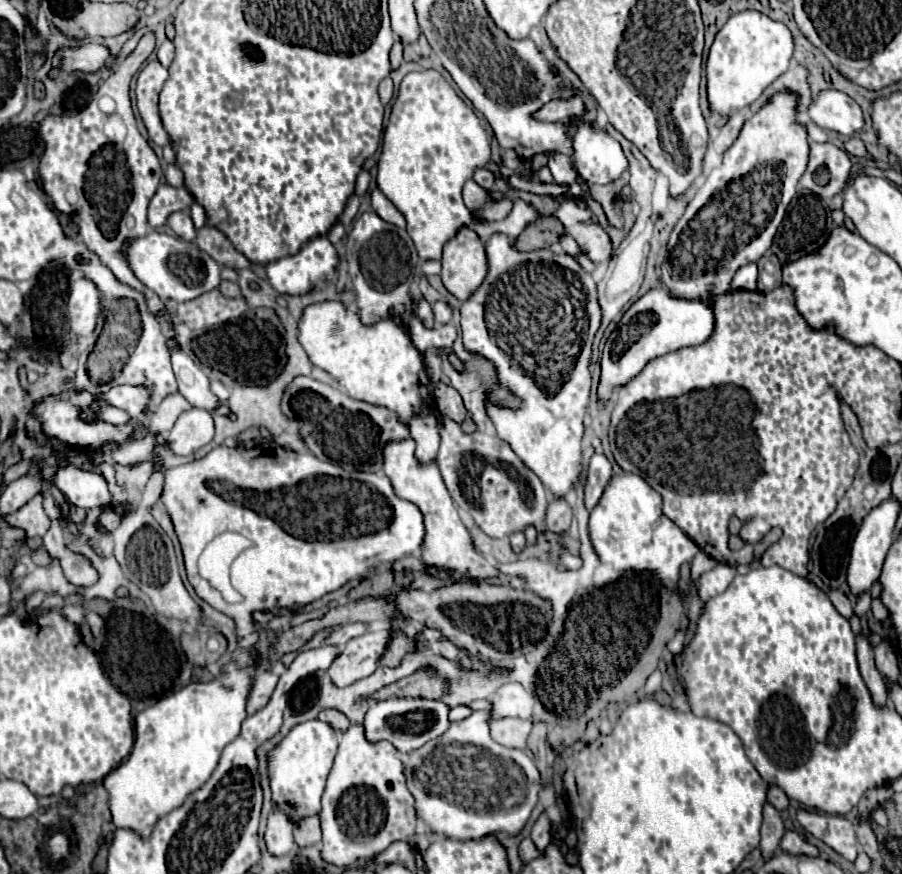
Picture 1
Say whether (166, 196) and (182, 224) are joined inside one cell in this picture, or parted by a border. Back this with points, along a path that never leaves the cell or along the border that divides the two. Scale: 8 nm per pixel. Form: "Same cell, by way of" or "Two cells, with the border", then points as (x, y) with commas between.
Two cells, with the border (166, 228), (166, 220), (168, 219), (168, 216), (172, 214), (173, 211), (189, 209)

